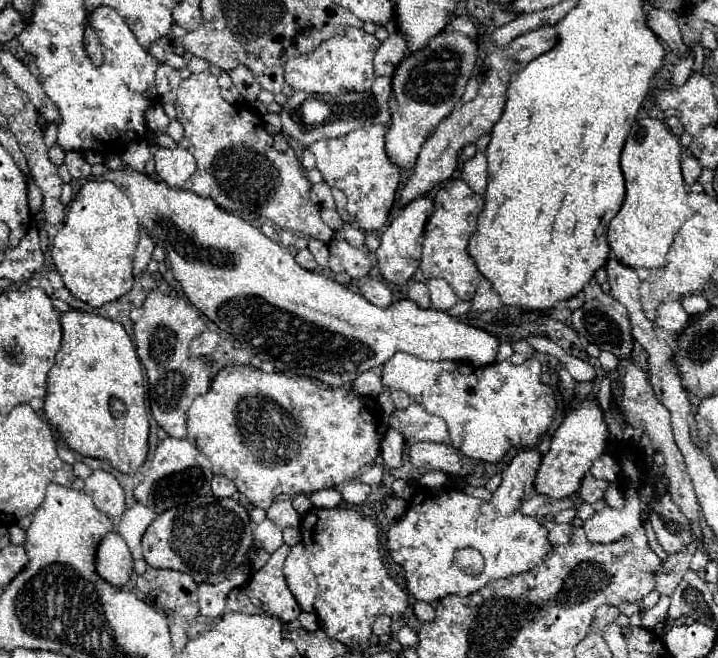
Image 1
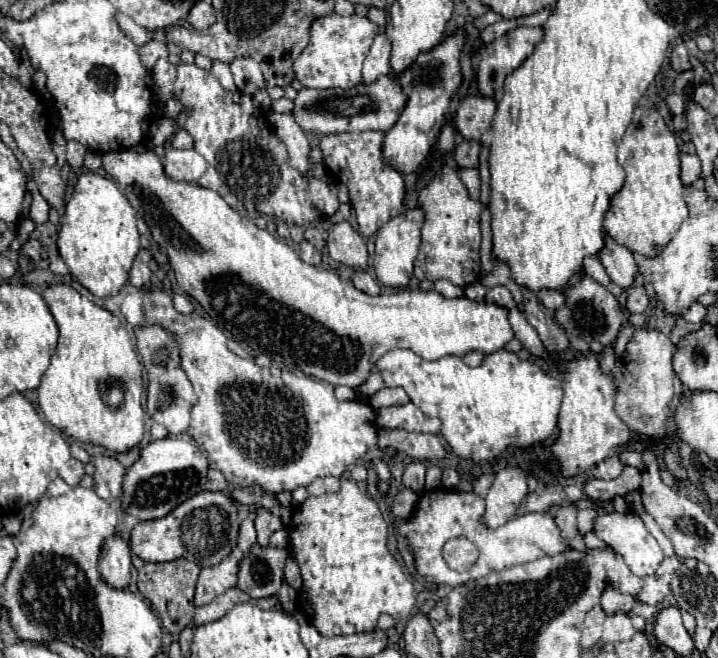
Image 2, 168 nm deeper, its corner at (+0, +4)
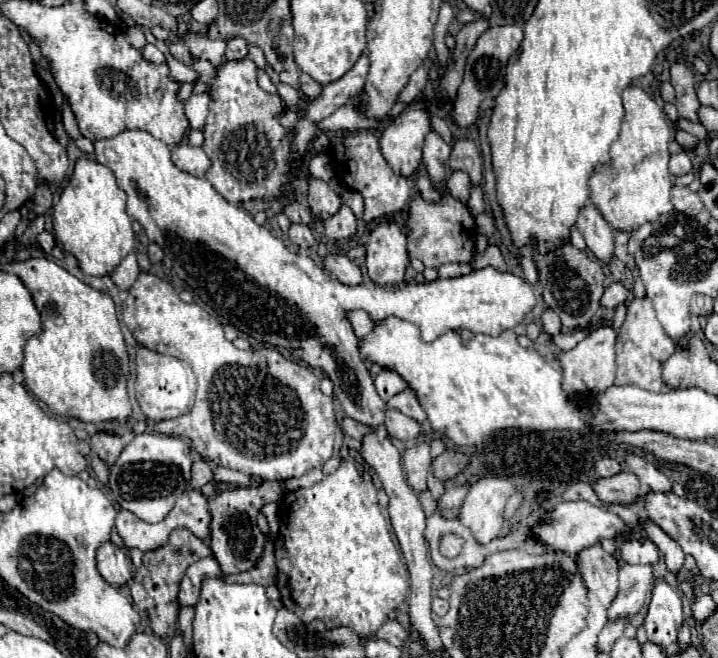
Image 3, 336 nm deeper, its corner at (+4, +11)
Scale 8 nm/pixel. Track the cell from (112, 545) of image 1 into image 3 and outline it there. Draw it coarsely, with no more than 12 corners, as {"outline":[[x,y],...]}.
{"outline":[[112,542],[98,548],[98,572],[120,588],[132,580],[130,560]]}

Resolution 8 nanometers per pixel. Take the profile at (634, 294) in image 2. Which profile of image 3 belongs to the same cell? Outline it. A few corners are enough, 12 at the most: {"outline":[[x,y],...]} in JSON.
{"outline":[[616,282],[604,290],[600,302],[616,308],[626,302],[630,290]]}

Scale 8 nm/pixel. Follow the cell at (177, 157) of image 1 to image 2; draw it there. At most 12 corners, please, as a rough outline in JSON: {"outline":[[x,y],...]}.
{"outline":[[170,149],[164,171],[170,179],[196,183],[206,159],[194,149]]}

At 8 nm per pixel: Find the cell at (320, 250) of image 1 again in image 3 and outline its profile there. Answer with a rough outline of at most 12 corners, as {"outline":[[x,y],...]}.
{"outline":[[292,202],[284,208],[284,214],[294,224],[310,224],[310,212]]}

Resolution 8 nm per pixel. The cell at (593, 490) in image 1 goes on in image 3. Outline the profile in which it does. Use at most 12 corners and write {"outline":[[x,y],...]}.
{"outline":[[622,470],[598,478],[604,504],[630,504],[640,496],[636,474]]}

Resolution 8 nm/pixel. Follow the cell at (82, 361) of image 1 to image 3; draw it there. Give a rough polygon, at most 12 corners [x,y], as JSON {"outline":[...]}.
{"outline":[[46,258],[4,264],[44,332],[24,386],[56,416],[132,416],[114,302]]}

